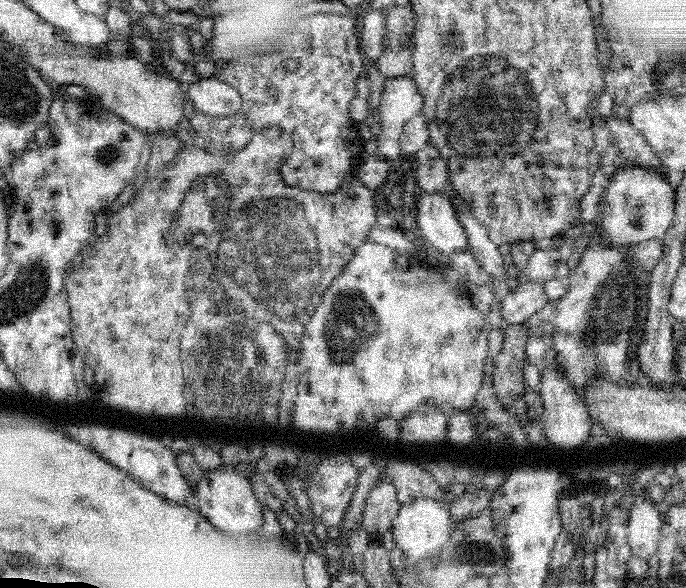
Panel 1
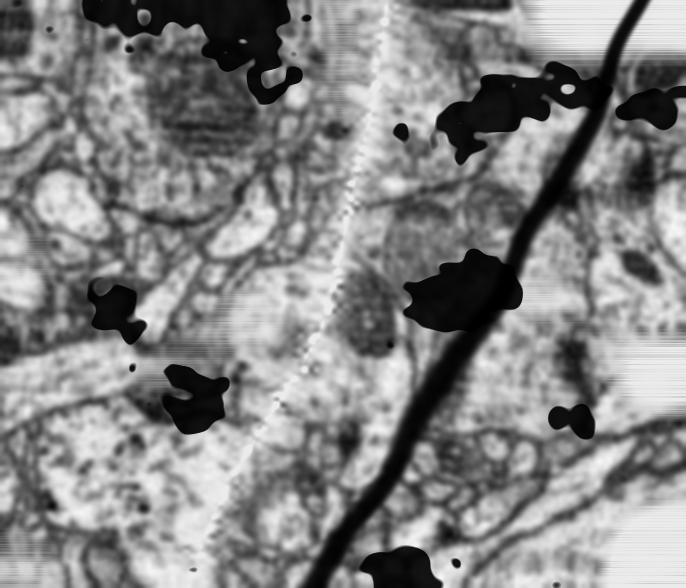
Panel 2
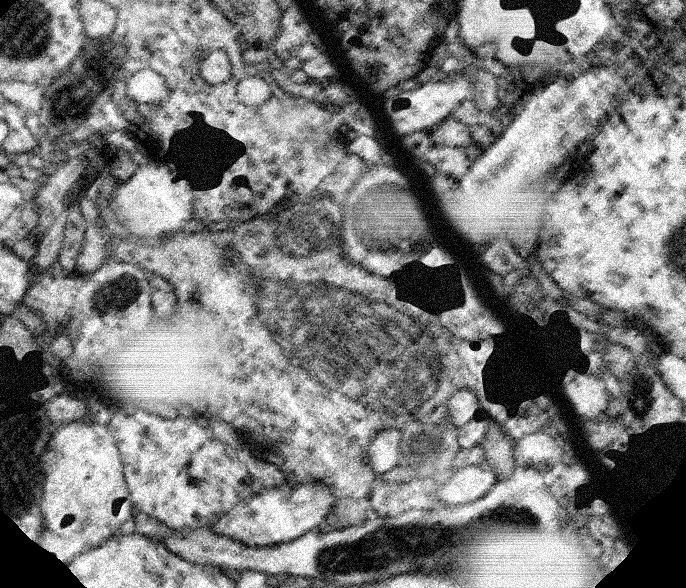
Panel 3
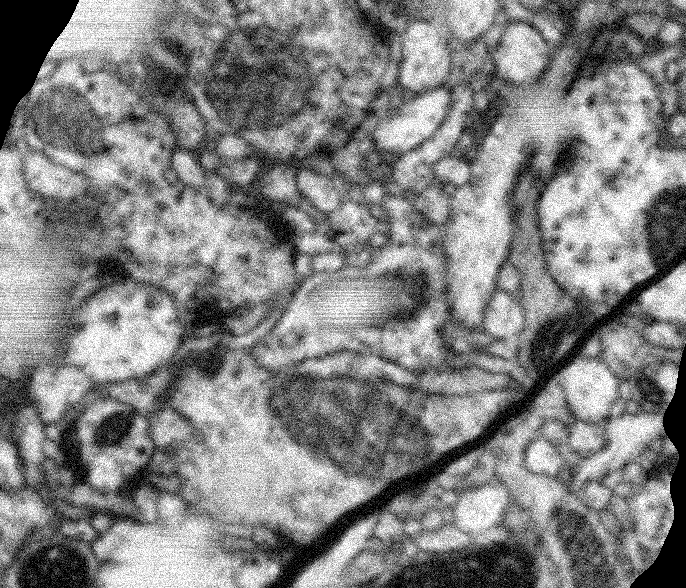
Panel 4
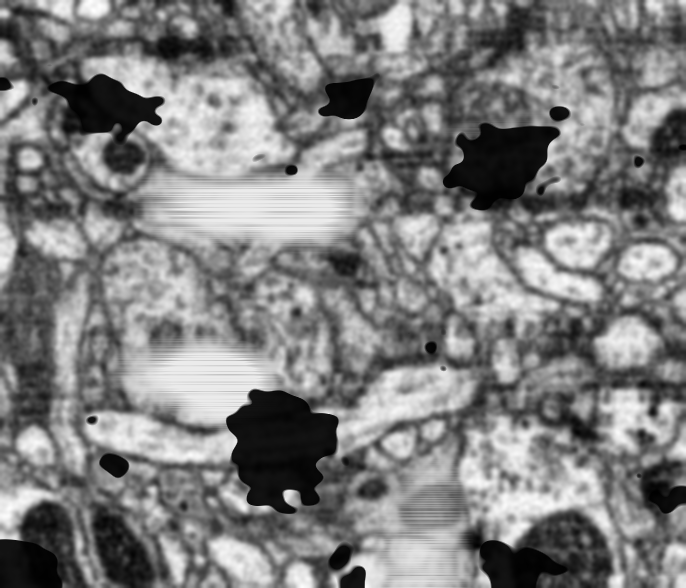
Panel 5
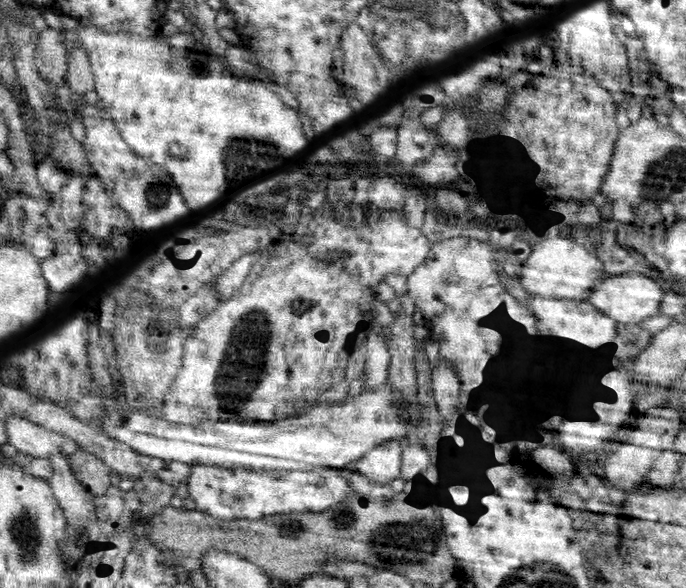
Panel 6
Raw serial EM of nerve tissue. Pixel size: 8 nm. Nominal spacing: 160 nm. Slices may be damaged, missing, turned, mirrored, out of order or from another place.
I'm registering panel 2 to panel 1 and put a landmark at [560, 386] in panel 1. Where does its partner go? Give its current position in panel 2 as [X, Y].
[142, 359]

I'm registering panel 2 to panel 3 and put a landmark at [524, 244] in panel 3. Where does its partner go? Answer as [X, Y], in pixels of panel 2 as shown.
[234, 422]

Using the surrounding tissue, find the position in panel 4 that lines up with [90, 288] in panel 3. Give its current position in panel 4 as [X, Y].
[80, 427]

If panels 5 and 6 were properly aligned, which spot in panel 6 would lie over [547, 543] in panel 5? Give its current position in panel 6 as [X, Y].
[529, 577]

